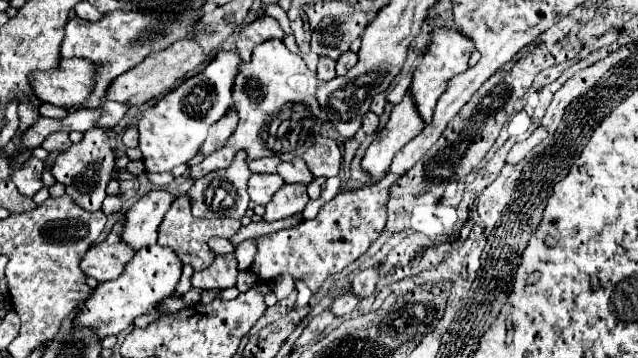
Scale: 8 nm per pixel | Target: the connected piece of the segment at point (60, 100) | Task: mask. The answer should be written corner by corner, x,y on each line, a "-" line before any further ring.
62,59
60,67
56,71
46,73
34,73
32,75
32,87
40,101
52,103
58,107
76,107
90,99
92,87
96,87
96,63
88,63
88,59

